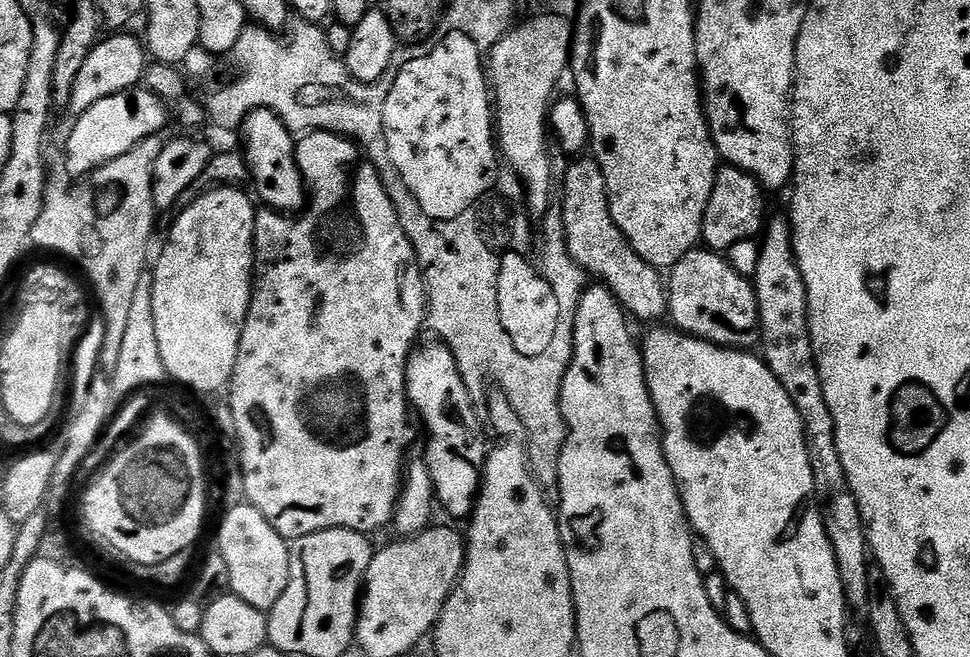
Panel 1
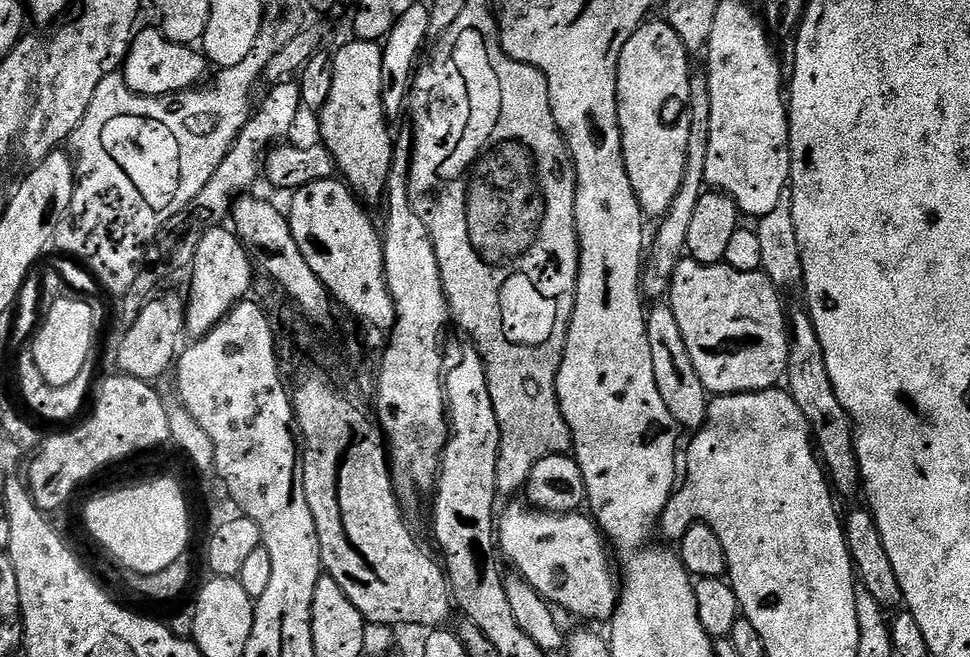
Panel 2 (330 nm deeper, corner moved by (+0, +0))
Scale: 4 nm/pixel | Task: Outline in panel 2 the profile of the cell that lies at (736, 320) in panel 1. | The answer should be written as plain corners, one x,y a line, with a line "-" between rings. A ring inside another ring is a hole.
683,258
677,262
677,268
674,270
671,279
670,299
672,298
672,303
670,303
670,309
674,314
674,318
677,319
678,329
681,330
682,334
682,341
686,344
686,350
693,360
694,370
697,372
698,378
701,379
701,384
708,394
718,397
733,396
743,392
761,392
767,388
777,387
785,379
788,370
790,328
786,323
786,310
784,314
784,304
780,301
779,295
781,296
781,293
772,284
771,278
760,270
743,272
723,262
718,264
700,264
691,258

